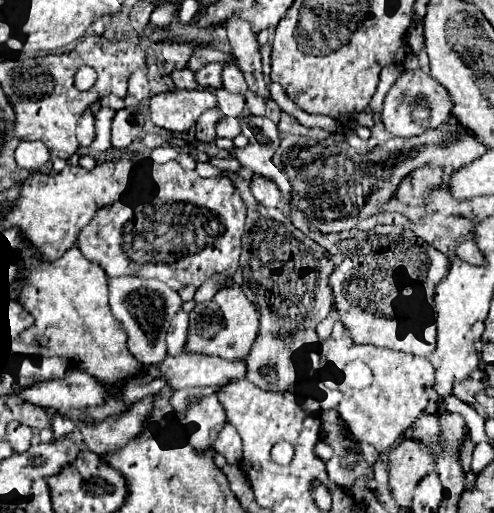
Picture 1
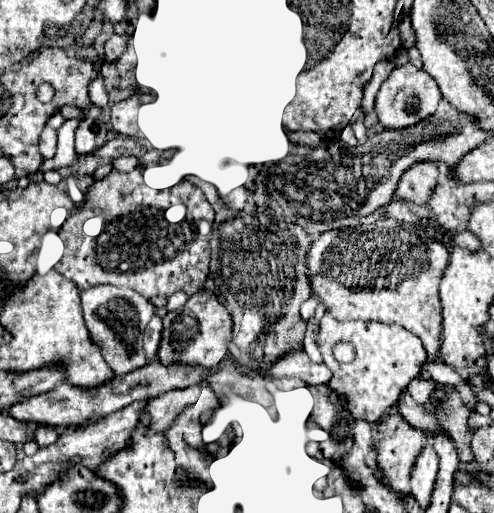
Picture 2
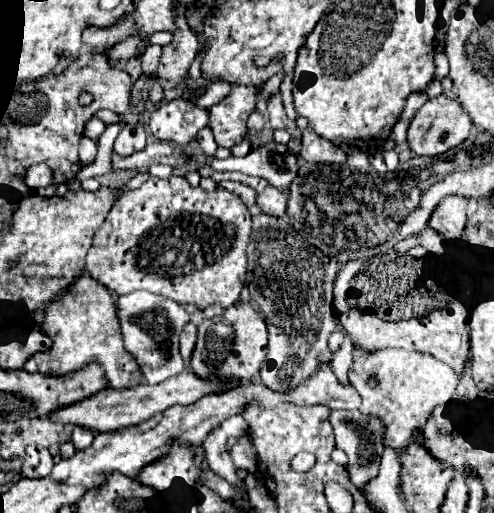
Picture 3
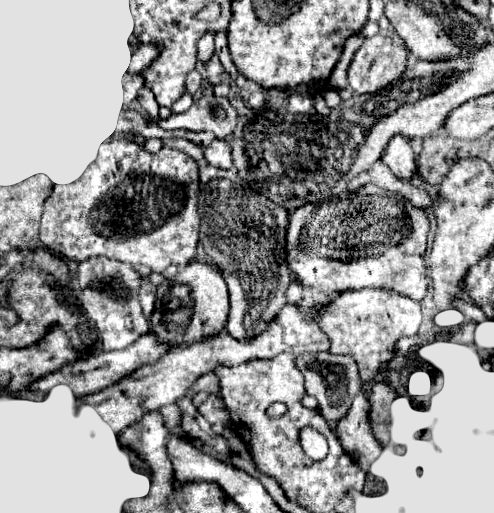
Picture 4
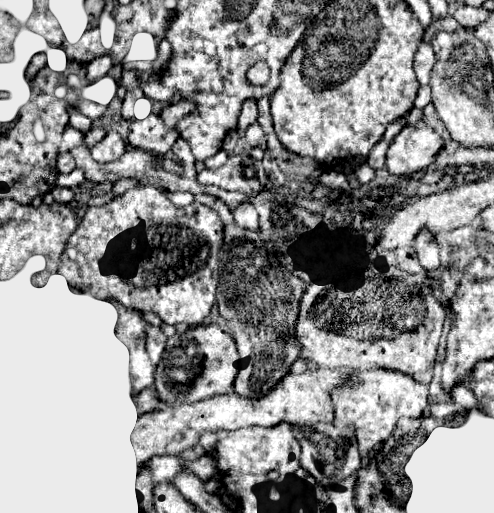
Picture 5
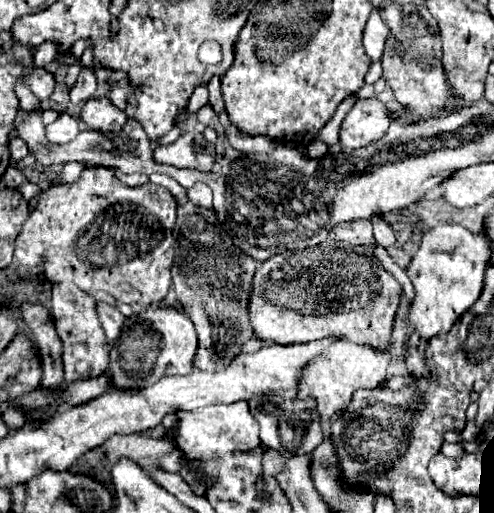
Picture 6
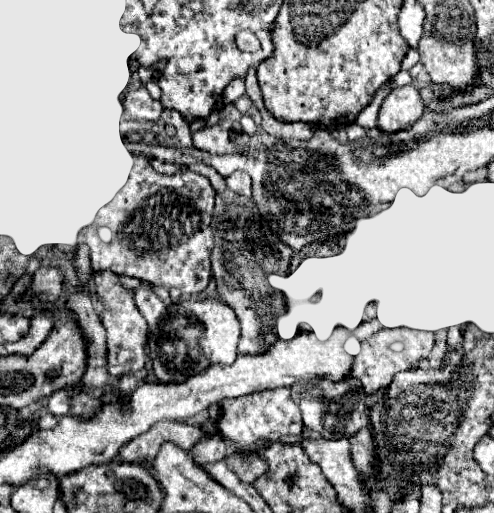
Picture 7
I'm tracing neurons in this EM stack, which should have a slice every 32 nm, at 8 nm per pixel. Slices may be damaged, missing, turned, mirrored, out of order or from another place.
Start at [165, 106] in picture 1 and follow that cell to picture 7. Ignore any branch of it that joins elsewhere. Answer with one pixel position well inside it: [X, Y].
[138, 103]

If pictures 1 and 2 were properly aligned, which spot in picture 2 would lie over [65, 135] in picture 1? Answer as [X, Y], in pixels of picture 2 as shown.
[28, 150]

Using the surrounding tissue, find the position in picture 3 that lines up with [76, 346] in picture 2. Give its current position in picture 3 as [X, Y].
[112, 353]

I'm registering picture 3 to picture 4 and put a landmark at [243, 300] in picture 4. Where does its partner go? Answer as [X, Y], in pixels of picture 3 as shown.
[282, 348]

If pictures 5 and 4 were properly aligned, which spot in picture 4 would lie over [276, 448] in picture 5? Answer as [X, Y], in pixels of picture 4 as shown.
[279, 380]

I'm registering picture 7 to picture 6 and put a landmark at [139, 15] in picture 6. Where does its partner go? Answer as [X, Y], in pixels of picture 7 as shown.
[173, 4]

